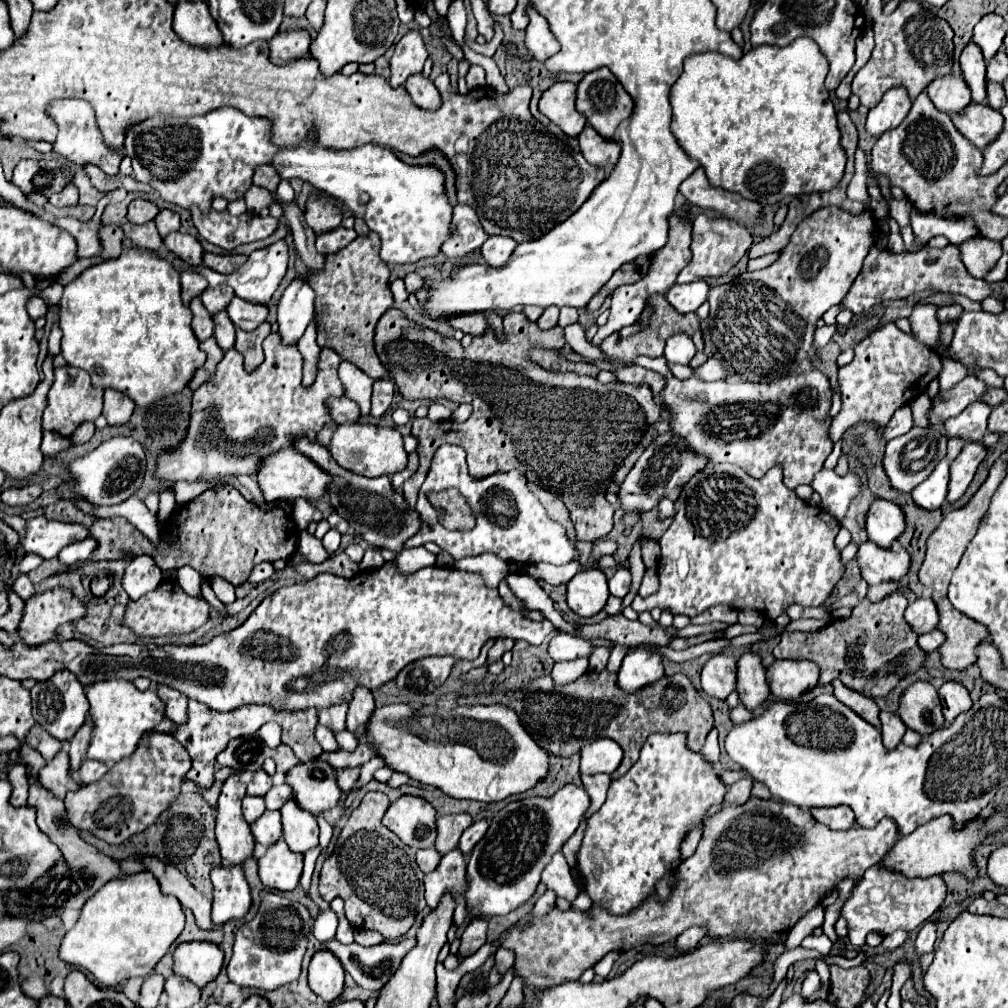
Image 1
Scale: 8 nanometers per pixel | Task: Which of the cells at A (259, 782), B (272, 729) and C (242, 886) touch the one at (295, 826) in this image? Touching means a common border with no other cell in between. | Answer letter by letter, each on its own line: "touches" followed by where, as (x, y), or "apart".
A: apart
B: apart
C: apart

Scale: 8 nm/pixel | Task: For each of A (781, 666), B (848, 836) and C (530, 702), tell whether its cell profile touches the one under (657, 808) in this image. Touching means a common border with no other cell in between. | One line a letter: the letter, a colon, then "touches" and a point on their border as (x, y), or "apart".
A: apart
B: touches (622, 914)
C: touches (647, 738)

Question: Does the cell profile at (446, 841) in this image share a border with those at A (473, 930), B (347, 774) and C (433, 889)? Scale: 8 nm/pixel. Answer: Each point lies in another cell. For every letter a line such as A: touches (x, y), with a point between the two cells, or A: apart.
A: apart
B: apart
C: touches (451, 851)

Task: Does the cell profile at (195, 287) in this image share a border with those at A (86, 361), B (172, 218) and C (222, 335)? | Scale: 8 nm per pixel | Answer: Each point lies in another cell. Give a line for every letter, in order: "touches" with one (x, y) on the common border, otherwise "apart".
A: touches (180, 292)
B: apart
C: apart

